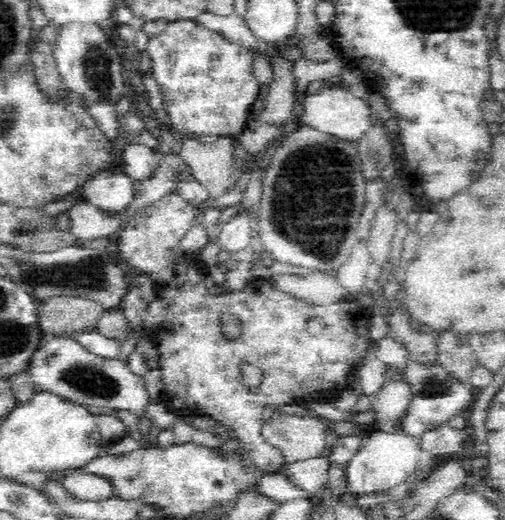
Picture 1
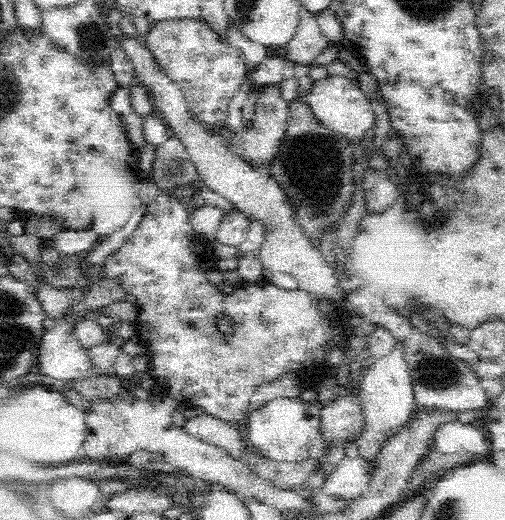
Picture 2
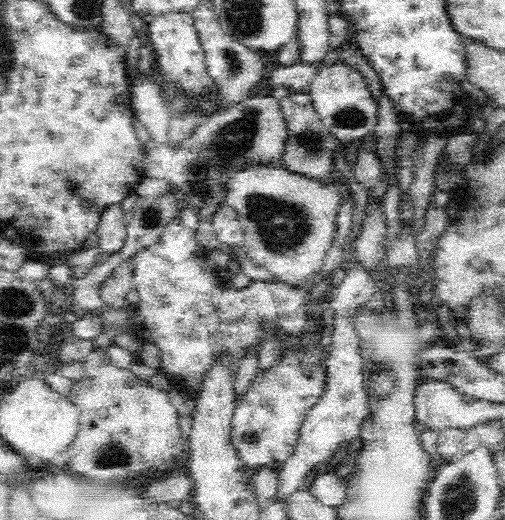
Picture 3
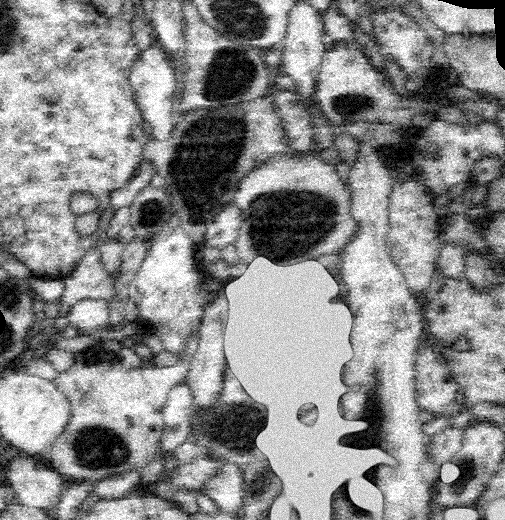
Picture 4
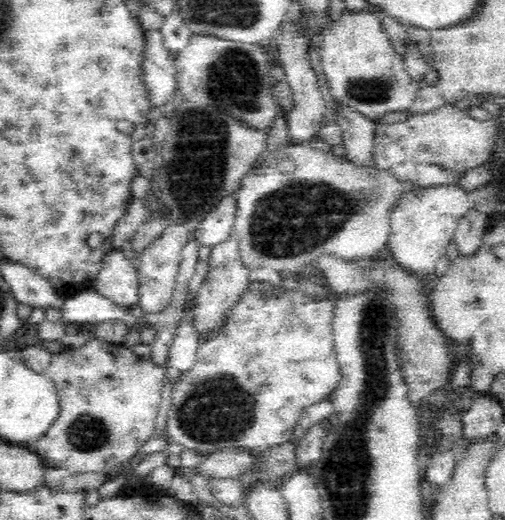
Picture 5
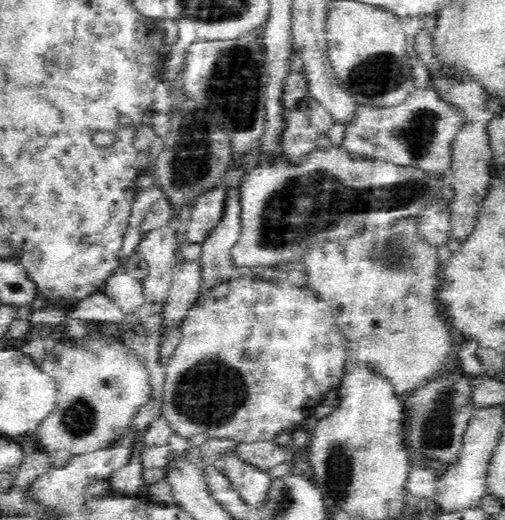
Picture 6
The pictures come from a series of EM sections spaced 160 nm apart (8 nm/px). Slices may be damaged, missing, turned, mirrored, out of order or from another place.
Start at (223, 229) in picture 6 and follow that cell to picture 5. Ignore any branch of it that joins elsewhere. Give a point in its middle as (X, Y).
(228, 278)

